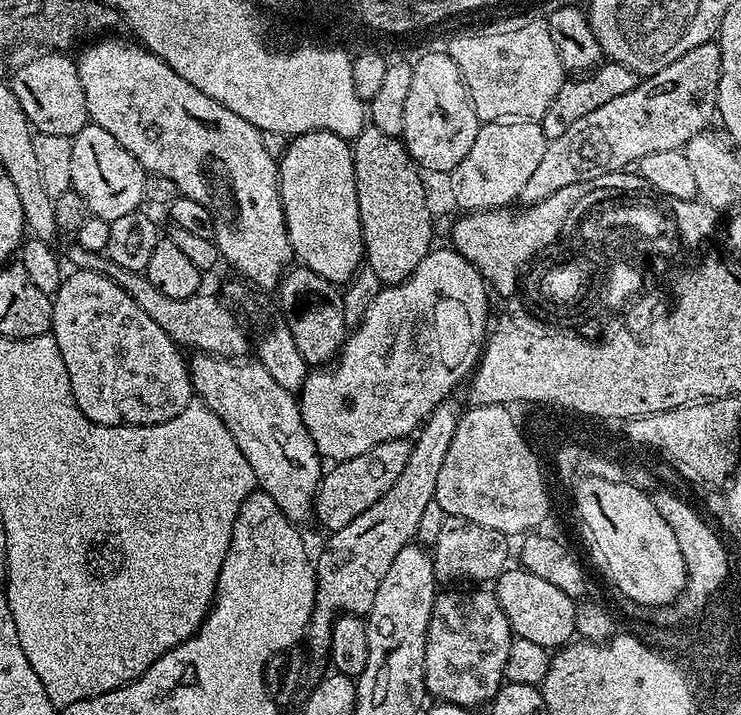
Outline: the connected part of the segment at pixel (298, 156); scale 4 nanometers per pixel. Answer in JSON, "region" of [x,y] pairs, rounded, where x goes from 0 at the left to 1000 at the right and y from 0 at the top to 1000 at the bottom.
{"region":[[[449,185],[395,190],[375,234],[381,294],[395,359],[445,396],[468,399],[494,364],[471,197]]]}

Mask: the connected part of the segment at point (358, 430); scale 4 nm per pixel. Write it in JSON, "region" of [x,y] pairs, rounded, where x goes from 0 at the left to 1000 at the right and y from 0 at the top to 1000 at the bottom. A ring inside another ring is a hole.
{"region":[[[605,344],[601,347],[584,345],[578,358],[570,361],[570,366],[564,366],[564,378],[559,378],[559,383],[549,386],[541,397],[525,397],[514,401],[513,410],[499,424],[499,431],[494,435],[486,453],[468,466],[468,476],[462,481],[451,508],[447,512],[422,513],[402,550],[408,590],[413,596],[418,613],[424,613],[424,624],[430,629],[433,639],[443,646],[471,643],[472,641],[483,641],[483,635],[494,635],[494,629],[499,629],[522,615],[543,615],[555,611],[576,587],[578,580],[599,558],[611,552],[613,544],[610,541],[619,531],[630,533],[634,522],[641,516],[656,480],[656,466],[661,459],[659,414],[661,415],[661,408],[655,399],[653,387],[648,385],[648,379]]]}

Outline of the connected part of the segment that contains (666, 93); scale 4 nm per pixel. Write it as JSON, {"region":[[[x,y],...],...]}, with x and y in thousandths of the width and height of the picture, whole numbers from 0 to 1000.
{"region":[[[957,59],[942,64],[937,70],[931,70],[931,76],[920,76],[920,81],[915,81],[910,87],[904,87],[904,92],[899,92],[893,98],[888,98],[880,106],[868,108],[856,120],[856,126],[849,126],[846,131],[839,131],[835,137],[829,137],[823,143],[818,143],[818,148],[807,148],[807,154],[796,154],[796,159],[791,159],[791,165],[780,165],[780,171],[775,171],[775,176],[769,176],[769,182],[764,182],[764,187],[758,187],[758,193],[748,193],[741,196],[737,204],[737,215],[731,215],[731,227],[726,227],[726,232],[721,238],[719,246],[710,255],[710,260],[704,260],[704,271],[700,284],[711,288],[714,285],[725,285],[731,283],[731,277],[742,277],[742,271],[748,271],[753,266],[758,266],[758,260],[769,260],[775,255],[799,255],[802,249],[812,249],[812,243],[823,243],[846,236],[849,232],[857,231],[866,221],[872,221],[872,215],[888,215],[888,210],[910,210],[911,207],[922,208],[934,194],[946,189],[951,183],[950,179],[968,161],[966,138],[969,137],[969,115],[974,103],[974,76],[972,74],[972,63],[966,59]]]}

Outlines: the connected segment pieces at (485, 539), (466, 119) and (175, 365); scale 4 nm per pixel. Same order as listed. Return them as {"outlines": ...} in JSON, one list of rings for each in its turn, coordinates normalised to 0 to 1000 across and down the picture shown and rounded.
{"outlines":[[[[617,720],[601,722],[595,745],[583,762],[583,790],[590,815],[613,814],[615,811],[640,811],[650,814],[668,813],[687,787],[688,755],[680,744],[663,741],[634,726],[618,724]]],[[[603,71],[578,73],[567,85],[556,90],[553,133],[548,136],[548,176],[543,194],[556,222],[574,242],[609,243],[618,227],[629,221],[634,204],[640,204],[640,193],[645,193],[649,172],[623,103],[618,92],[613,92]]],[[[112,378],[96,383],[99,386],[88,385],[82,390],[81,403],[70,415],[67,467],[78,478],[78,490],[84,490],[84,506],[89,506],[89,523],[94,523],[94,545],[100,545],[105,573],[111,573],[121,590],[143,596],[197,596],[229,590],[229,585],[246,579],[262,559],[250,494],[227,471],[224,462],[146,386]]]]}

